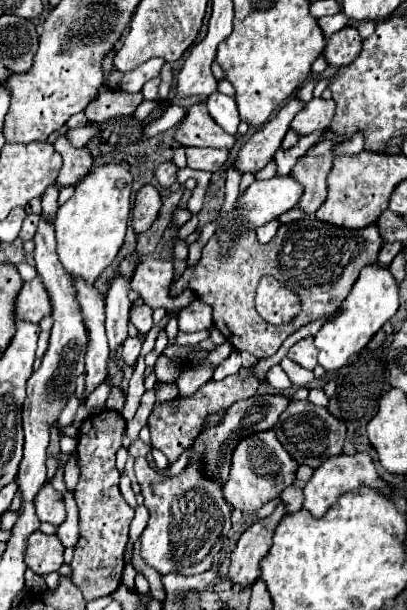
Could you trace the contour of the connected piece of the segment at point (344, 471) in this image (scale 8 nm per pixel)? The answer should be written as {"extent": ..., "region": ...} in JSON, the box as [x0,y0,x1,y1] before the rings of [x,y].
{"extent":[304,453,390,517],"region":[[[356,453],[356,455],[338,455],[338,457],[330,457],[326,459],[318,469],[314,469],[312,479],[306,483],[304,487],[304,507],[314,515],[314,517],[322,517],[336,501],[340,495],[358,489],[358,487],[372,487],[372,489],[384,489],[386,493],[390,493],[390,487],[378,477],[376,467],[370,459],[368,453]]]}

